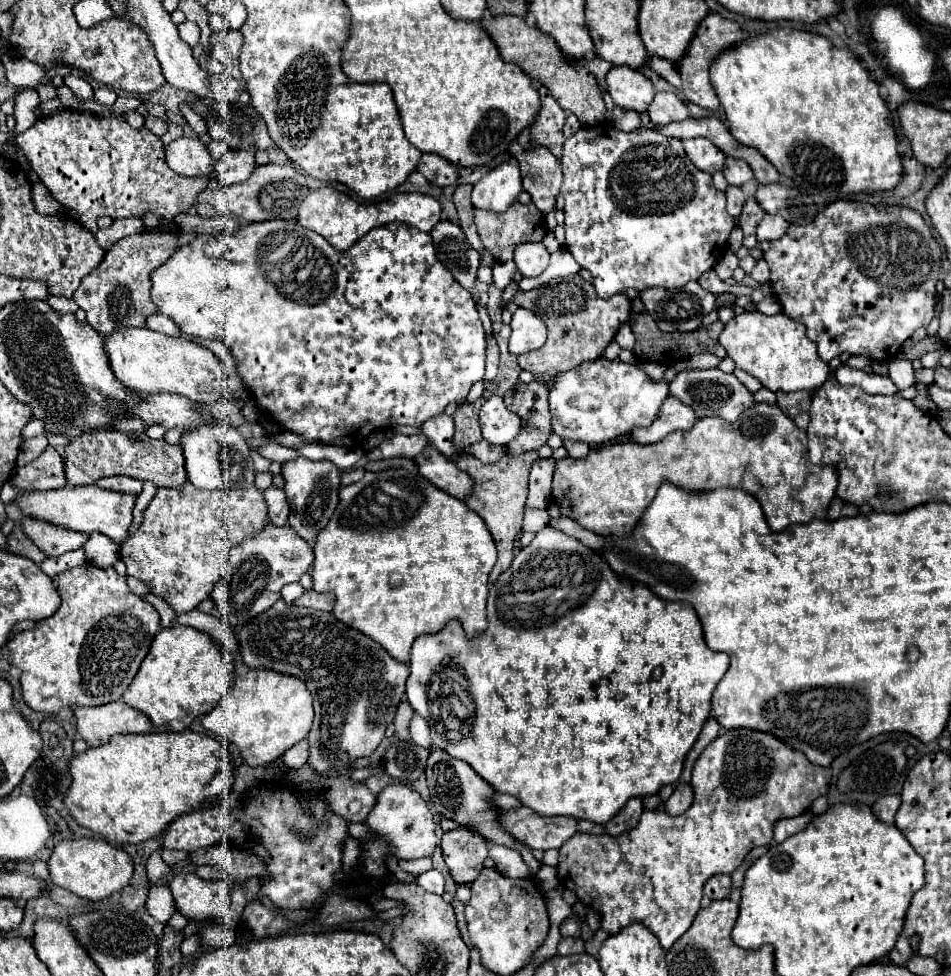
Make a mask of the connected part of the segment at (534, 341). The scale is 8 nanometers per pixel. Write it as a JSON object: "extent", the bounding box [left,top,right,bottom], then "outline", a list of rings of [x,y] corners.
{"extent":[509,309,547,355],"outline":[[[517,309],[513,313],[511,319],[511,339],[509,339],[509,351],[513,355],[521,355],[527,351],[533,351],[537,347],[541,347],[547,339],[547,327],[543,325],[543,321],[533,315],[527,309]]]}

